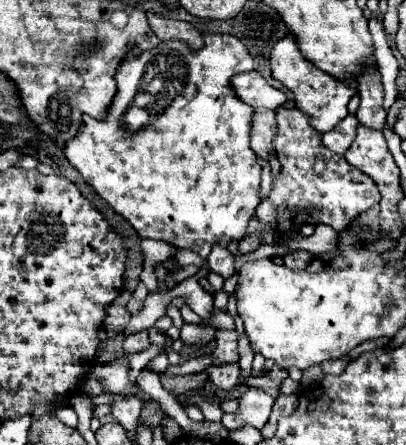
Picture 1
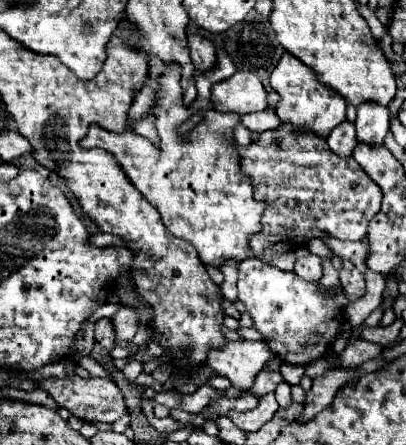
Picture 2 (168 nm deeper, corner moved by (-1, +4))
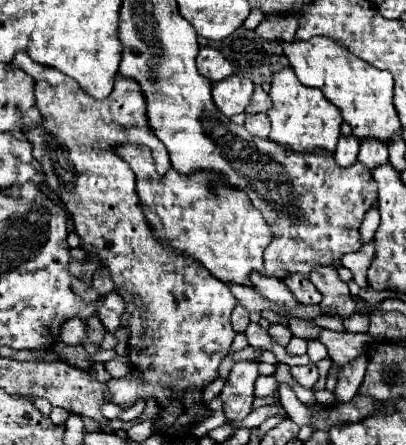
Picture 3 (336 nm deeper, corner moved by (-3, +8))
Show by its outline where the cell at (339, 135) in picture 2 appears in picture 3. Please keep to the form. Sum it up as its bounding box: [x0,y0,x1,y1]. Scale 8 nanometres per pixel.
[333,136,359,168]

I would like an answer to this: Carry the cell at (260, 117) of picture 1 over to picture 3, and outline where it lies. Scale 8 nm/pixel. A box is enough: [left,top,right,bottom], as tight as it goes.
[247,86,271,114]

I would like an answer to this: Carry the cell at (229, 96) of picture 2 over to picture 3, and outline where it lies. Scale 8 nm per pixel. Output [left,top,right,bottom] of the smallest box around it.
[213,76,253,116]

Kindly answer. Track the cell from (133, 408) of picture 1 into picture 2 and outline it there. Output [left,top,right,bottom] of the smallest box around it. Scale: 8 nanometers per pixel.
[41,374,127,422]

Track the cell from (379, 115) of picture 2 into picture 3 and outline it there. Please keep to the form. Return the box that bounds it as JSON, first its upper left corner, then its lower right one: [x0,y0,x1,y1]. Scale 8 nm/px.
[359,140,387,170]

